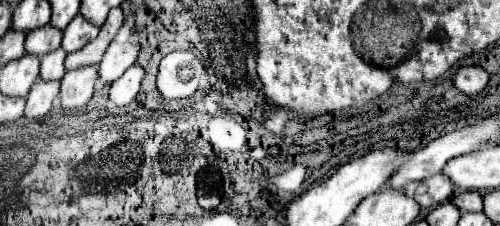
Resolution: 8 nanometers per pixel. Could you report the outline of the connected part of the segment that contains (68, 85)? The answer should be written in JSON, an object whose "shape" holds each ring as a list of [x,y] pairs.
{"shape":[[[82,67],[66,71],[60,87],[60,107],[64,111],[84,109],[94,95],[94,83],[98,79],[98,67]]]}

